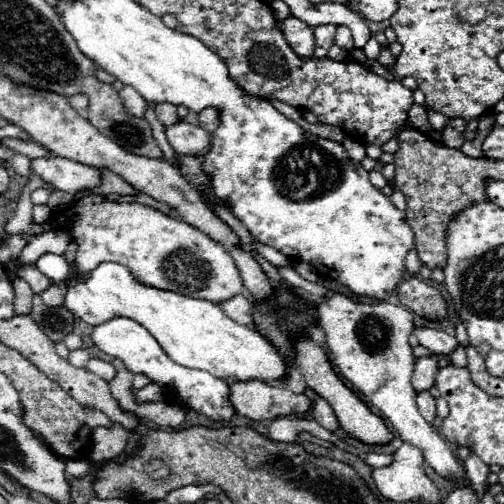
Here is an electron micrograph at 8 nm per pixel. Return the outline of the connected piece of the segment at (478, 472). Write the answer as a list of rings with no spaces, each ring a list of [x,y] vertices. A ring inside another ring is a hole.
[[[472,452],[466,460],[464,466],[468,470],[468,478],[470,478],[470,486],[476,490],[476,494],[482,498],[484,494],[488,494],[488,466],[480,460],[480,456],[476,456],[476,452]]]

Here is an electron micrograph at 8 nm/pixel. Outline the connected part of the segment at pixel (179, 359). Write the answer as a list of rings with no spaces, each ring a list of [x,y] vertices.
[[[56,254],[40,256],[36,268],[46,274],[52,284],[58,284],[60,280],[70,282],[64,304],[70,312],[74,312],[74,316],[78,316],[90,326],[104,324],[118,316],[132,318],[158,340],[158,344],[176,364],[206,370],[226,382],[254,378],[262,382],[272,382],[282,380],[286,376],[288,368],[280,352],[276,352],[276,348],[272,348],[272,344],[268,344],[268,340],[264,340],[264,336],[260,336],[260,332],[256,332],[254,328],[240,326],[230,320],[214,302],[144,286],[136,282],[134,276],[122,264],[116,262],[102,262],[90,274],[88,280],[80,280],[76,268],[68,266],[64,256]]]

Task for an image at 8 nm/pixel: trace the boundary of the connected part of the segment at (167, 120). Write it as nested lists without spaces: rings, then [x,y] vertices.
[[[156,104],[156,106],[154,106],[154,112],[156,112],[156,116],[160,118],[160,122],[162,122],[166,128],[168,128],[168,124],[176,124],[176,120],[180,120],[174,104]]]

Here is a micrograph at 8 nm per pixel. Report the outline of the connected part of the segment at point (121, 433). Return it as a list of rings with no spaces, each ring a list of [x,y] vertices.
[[[114,424],[110,428],[97,427],[92,430],[92,446],[90,446],[90,458],[94,462],[102,460],[112,460],[120,456],[126,448],[128,442],[128,432]]]

